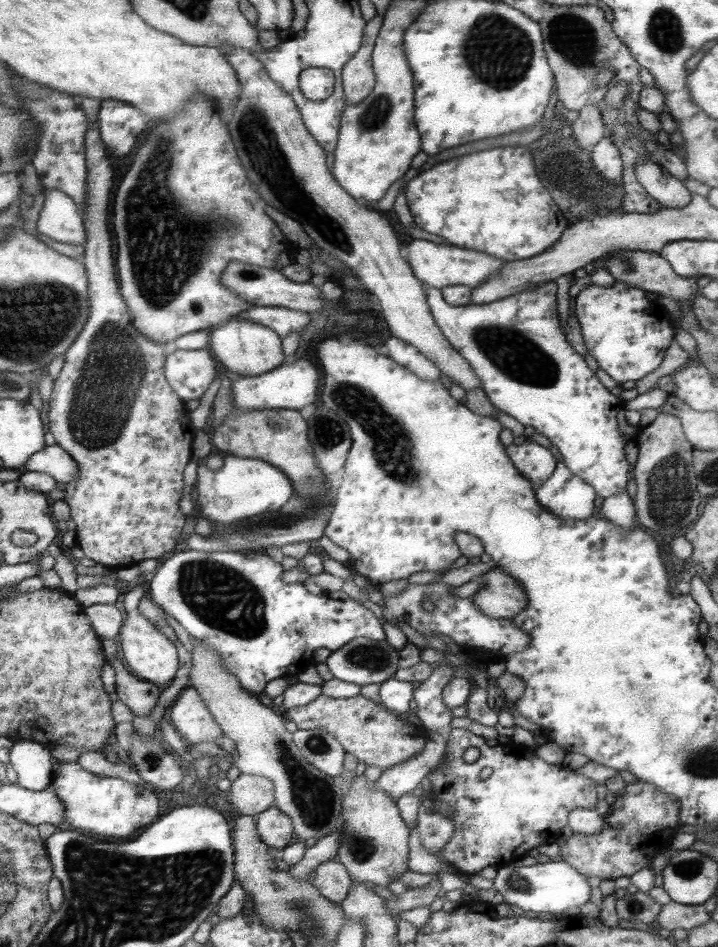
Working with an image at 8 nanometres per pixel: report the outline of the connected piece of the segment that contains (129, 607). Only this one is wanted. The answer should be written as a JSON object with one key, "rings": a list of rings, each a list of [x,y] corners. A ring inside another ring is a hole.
{"rings":[[[132,565],[129,568],[117,568],[115,572],[118,580],[135,582],[135,587],[128,591],[122,599],[126,613],[126,619],[119,634],[123,656],[131,672],[140,679],[155,684],[170,682],[177,674],[179,666],[178,651],[176,645],[165,634],[159,632],[155,625],[150,620],[147,620],[146,616],[139,612],[140,602],[147,592],[137,582],[137,580],[140,580],[141,575],[138,566]]]}

